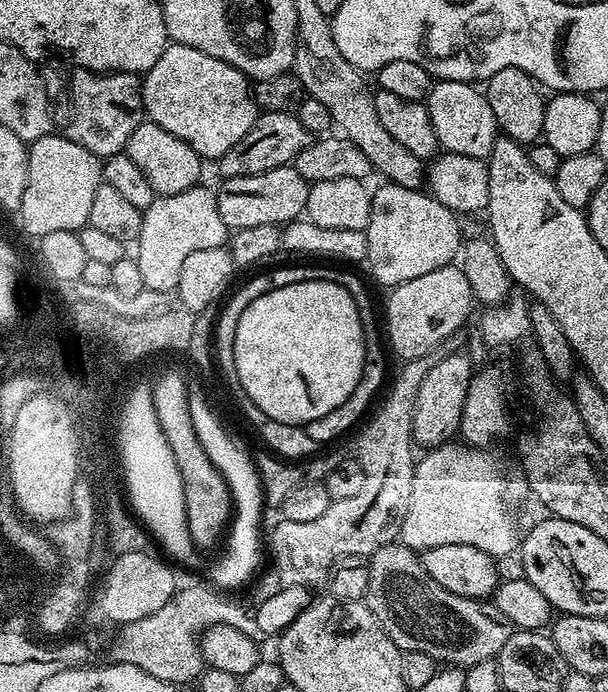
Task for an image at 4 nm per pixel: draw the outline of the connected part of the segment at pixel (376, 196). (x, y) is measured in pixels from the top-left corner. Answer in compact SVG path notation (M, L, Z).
M387 182L381 185L380 189L372 192L370 222L366 229L366 264L372 267L373 278L380 284L395 286L453 263L462 243L457 213L420 188L407 188Z

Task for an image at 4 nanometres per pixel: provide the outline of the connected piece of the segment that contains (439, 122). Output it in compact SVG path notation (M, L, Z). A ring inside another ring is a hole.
M441 80L433 83L432 93L428 95L427 106L430 114L430 122L434 122L434 134L438 134L438 142L445 153L464 154L470 156L487 157L488 152L494 146L498 135L494 110L490 110L490 102L479 87L463 80Z

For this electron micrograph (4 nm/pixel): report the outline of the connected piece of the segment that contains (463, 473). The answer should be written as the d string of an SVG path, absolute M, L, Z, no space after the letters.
M446 443L429 449L417 461L409 509L399 541L415 552L434 546L475 546L498 560L519 549L522 536L520 510L531 501L523 474L510 478L493 449Z

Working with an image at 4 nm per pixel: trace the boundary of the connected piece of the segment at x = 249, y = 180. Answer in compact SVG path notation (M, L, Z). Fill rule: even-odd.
M295 166L266 170L253 176L227 178L223 183L216 192L216 201L218 214L222 214L222 222L226 222L230 230L267 224L283 226L305 215L304 207L310 185L302 178L302 174L298 174Z

